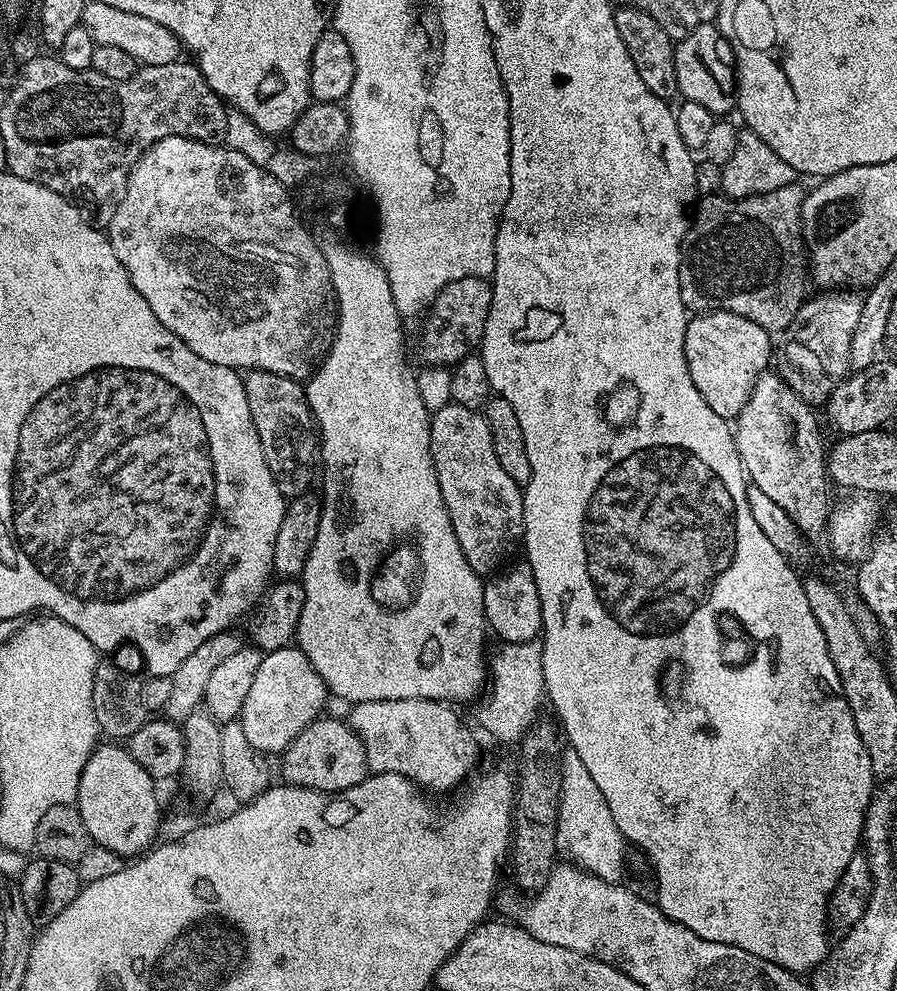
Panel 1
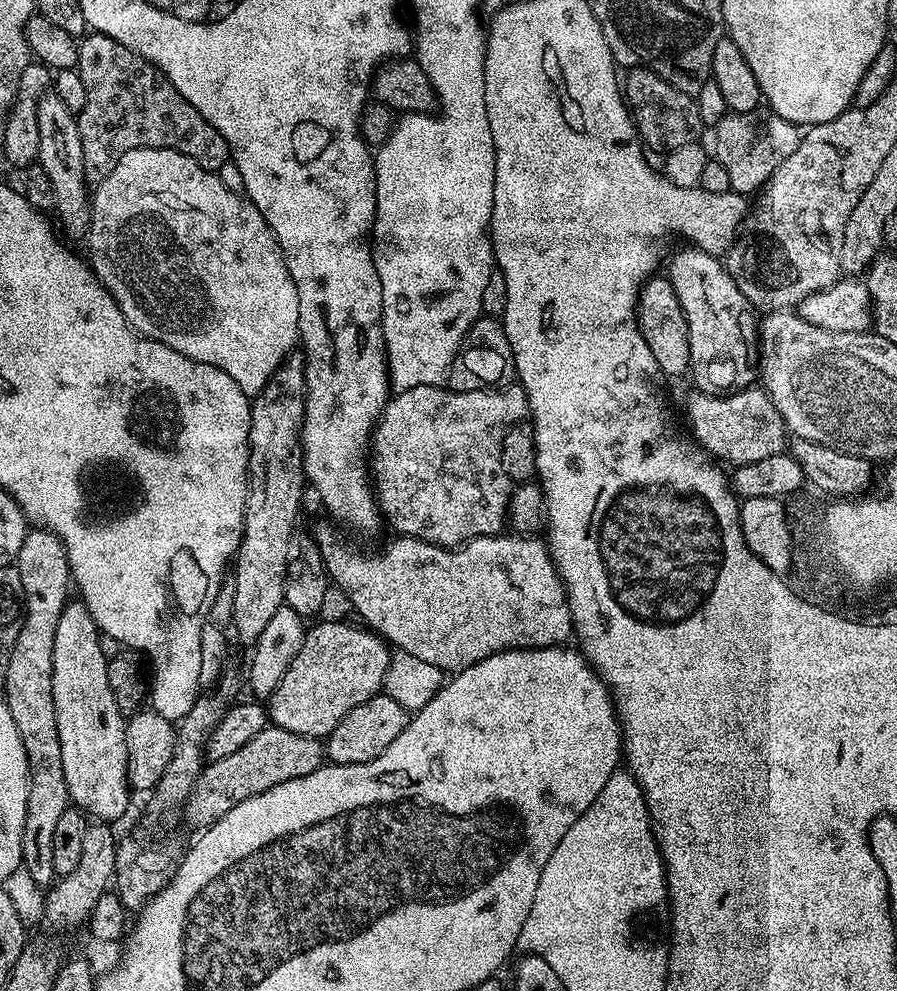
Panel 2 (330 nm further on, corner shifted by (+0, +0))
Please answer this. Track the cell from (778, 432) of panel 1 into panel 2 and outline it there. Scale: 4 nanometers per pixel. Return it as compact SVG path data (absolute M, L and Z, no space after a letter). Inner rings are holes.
M680 246L672 257L667 257L667 280L672 283L674 294L684 311L688 346L690 350L690 377L695 387L709 394L727 394L733 390L749 387L754 380L754 365L758 360L758 316L752 303L738 290L734 278L730 278L721 257L711 256L706 250L695 246Z

